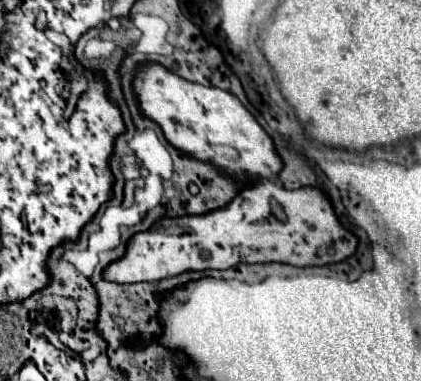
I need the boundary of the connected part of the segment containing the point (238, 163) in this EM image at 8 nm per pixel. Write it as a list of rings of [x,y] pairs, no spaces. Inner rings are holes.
[[[147,61],[147,63],[141,63],[141,65],[139,65],[139,69],[135,71],[135,77],[133,77],[133,81],[131,81],[131,87],[133,87],[133,93],[135,93],[135,97],[137,97],[137,101],[139,101],[139,111],[141,111],[141,115],[145,115],[147,119],[155,121],[155,123],[163,129],[165,139],[167,139],[175,149],[179,149],[181,153],[185,153],[185,155],[189,155],[189,157],[193,157],[193,159],[211,163],[219,173],[223,173],[223,175],[229,177],[229,179],[249,181],[249,185],[245,185],[245,187],[243,187],[225,207],[221,207],[221,209],[215,209],[215,211],[209,211],[209,213],[203,213],[203,215],[163,217],[163,219],[159,219],[149,231],[135,233],[135,235],[127,241],[127,251],[125,251],[125,255],[123,255],[121,259],[109,263],[109,265],[103,269],[105,279],[109,279],[109,281],[113,281],[113,283],[139,283],[139,281],[151,281],[151,283],[155,283],[155,281],[161,281],[161,279],[165,279],[165,277],[179,275],[179,273],[183,273],[183,271],[229,269],[229,267],[233,267],[233,265],[237,265],[237,263],[269,263],[269,261],[289,263],[289,265],[297,265],[297,267],[305,267],[305,265],[327,265],[327,263],[339,263],[339,261],[343,261],[343,259],[347,259],[349,255],[355,253],[355,247],[357,247],[355,235],[351,235],[347,229],[343,229],[343,225],[339,223],[339,219],[337,219],[335,213],[333,213],[333,207],[331,207],[329,199],[327,199],[319,189],[315,189],[315,187],[301,187],[301,189],[295,189],[295,191],[287,191],[287,189],[275,185],[273,177],[275,177],[275,175],[281,171],[281,167],[283,167],[283,165],[281,165],[281,159],[279,159],[279,155],[275,153],[275,147],[273,147],[271,137],[263,131],[263,127],[255,121],[255,117],[241,105],[241,101],[239,101],[235,95],[231,95],[229,91],[217,89],[217,87],[205,87],[205,85],[199,85],[199,83],[191,83],[191,81],[187,81],[187,79],[183,79],[183,77],[167,71],[163,65],[153,63],[153,61]],[[229,149],[237,151],[237,155],[235,155],[235,157],[229,157]]]

